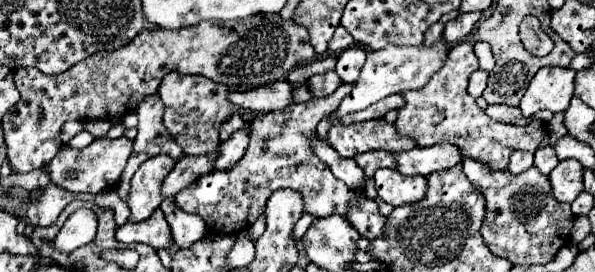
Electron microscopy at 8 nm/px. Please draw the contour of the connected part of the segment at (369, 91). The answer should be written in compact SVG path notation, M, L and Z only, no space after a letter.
M440 40L436 46L386 46L384 50L368 52L368 60L362 68L358 82L354 84L352 92L340 102L340 106L330 114L330 124L336 126L342 122L342 116L364 110L370 104L382 100L390 94L400 94L404 90L422 88L432 78L432 74L440 70L440 66L446 60L448 50L450 50L450 46L444 40Z

